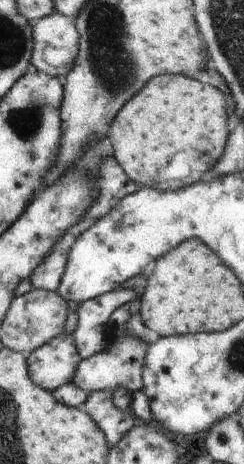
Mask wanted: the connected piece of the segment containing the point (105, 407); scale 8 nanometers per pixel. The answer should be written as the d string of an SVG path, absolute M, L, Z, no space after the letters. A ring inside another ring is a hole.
M108 392L88 393L88 400L80 408L86 412L104 432L109 447L114 447L120 438L138 423L131 411L122 412L113 404L113 394Z

